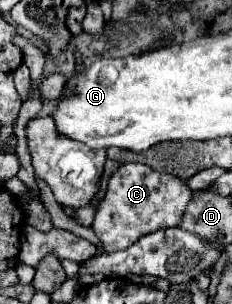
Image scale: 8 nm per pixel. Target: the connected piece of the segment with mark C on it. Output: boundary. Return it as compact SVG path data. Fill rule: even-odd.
M126 163L121 165L108 180L106 196L100 200L90 228L100 238L104 252L110 254L126 250L128 246L138 242L140 236L148 232L156 232L168 226L178 226L190 200L192 200L192 190L186 186L184 180L174 178L170 174L154 172L142 163Z

